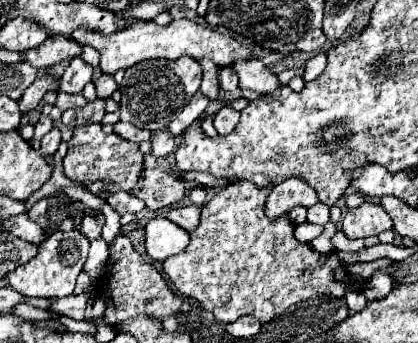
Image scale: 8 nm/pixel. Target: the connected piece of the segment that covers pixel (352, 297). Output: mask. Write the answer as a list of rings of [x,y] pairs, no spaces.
[[[348,291],[344,297],[346,297],[346,305],[352,313],[364,309],[364,305],[366,305],[366,297],[362,291]]]

